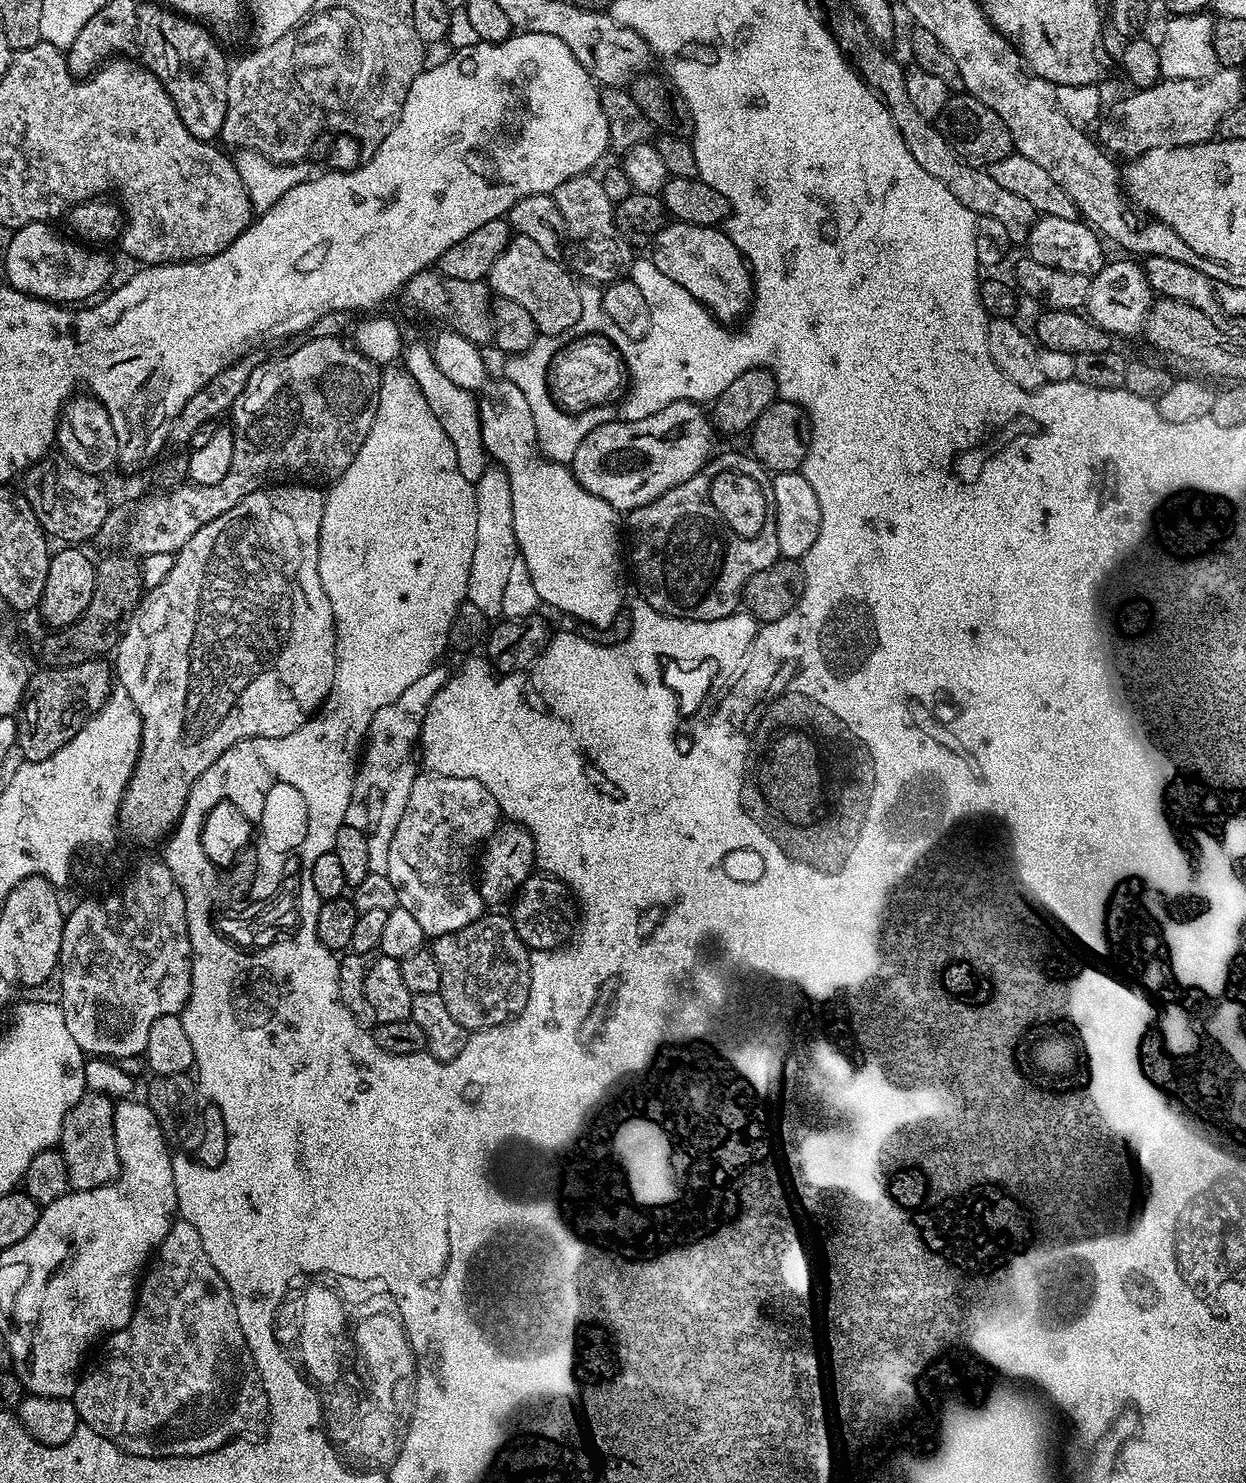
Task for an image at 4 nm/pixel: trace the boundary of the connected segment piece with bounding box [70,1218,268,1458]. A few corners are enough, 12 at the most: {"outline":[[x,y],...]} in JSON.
{"outline":[[173,1222],[70,1399],[132,1456],[201,1456],[268,1395]]}

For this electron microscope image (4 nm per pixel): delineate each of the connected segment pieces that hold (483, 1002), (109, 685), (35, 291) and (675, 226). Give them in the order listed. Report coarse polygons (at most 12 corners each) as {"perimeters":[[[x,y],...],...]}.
{"perimeters":[[[507,915],[435,937],[458,1026],[507,1024],[532,957]],[[107,659],[27,677],[16,742],[49,760],[114,687]],[[28,223],[11,233],[5,281],[40,300],[78,304],[112,260]],[[665,223],[650,258],[719,323],[743,321],[752,273],[727,231]]]}

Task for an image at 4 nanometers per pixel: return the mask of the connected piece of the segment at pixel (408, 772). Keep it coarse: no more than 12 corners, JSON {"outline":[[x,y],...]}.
{"outline":[[449,675],[406,686],[370,722],[344,819],[388,871],[418,775],[422,722]]}

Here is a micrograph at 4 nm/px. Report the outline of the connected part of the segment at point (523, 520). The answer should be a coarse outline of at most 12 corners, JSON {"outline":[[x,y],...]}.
{"outline":[[431,345],[478,394],[508,475],[519,559],[541,605],[611,628],[622,516],[536,443],[526,394],[478,346]]}

